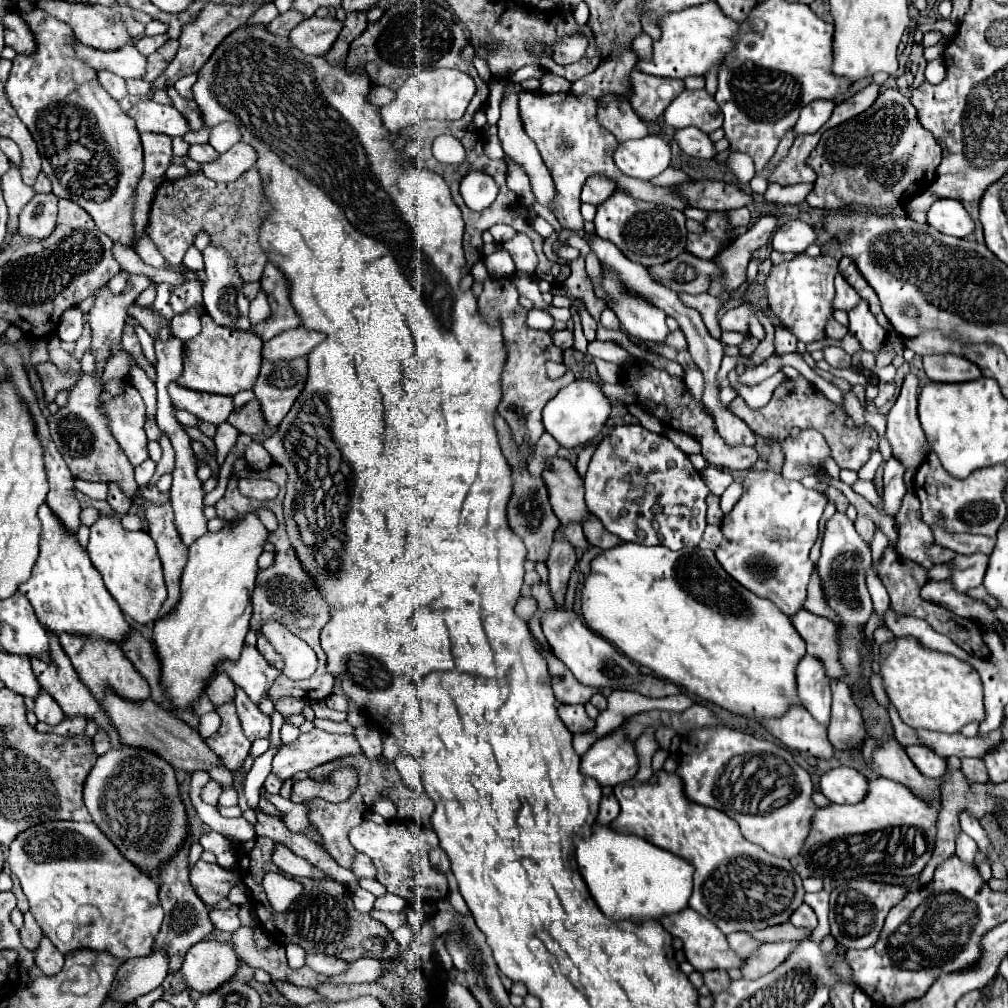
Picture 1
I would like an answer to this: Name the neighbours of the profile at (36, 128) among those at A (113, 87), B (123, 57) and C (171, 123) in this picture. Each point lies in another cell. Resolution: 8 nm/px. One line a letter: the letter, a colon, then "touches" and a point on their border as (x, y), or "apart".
A: touches (104, 89)
B: touches (79, 58)
C: touches (134, 122)

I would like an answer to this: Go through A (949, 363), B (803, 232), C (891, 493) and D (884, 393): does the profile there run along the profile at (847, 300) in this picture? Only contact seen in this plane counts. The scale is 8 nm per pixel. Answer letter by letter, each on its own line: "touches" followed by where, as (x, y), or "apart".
A: apart
B: apart
C: apart
D: apart

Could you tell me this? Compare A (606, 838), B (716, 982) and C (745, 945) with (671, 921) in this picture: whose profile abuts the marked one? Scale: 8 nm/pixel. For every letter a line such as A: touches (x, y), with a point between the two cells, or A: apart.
A: touches (672, 912)
B: touches (714, 968)
C: touches (732, 950)

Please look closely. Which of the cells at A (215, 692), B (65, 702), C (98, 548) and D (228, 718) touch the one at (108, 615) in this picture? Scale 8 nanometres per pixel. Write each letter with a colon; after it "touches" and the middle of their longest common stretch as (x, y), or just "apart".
A: apart
B: touches (53, 630)
C: touches (103, 582)
D: apart

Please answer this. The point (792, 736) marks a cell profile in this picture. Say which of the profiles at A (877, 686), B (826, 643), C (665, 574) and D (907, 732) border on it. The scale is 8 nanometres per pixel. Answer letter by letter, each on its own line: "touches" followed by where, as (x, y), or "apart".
A: apart
B: apart
C: touches (779, 715)
D: apart

